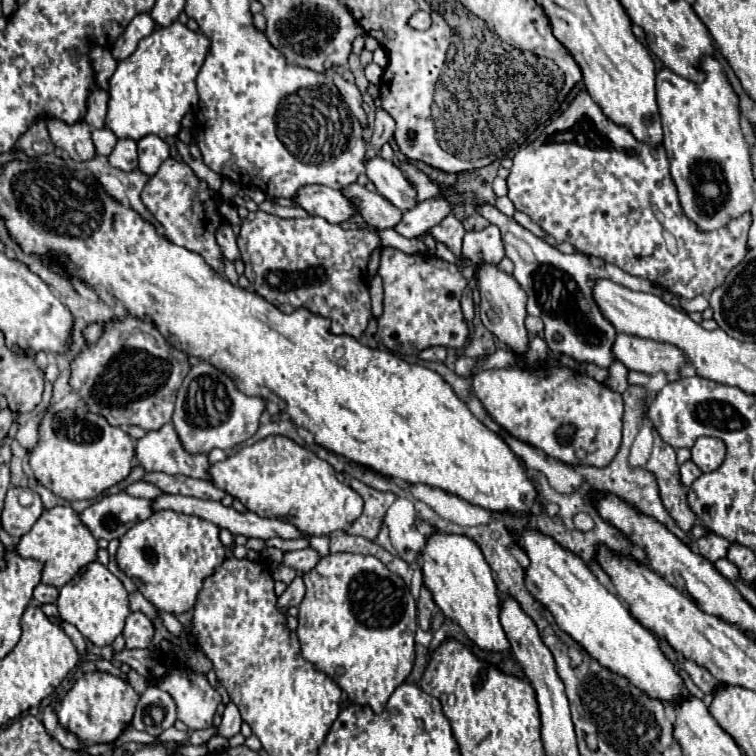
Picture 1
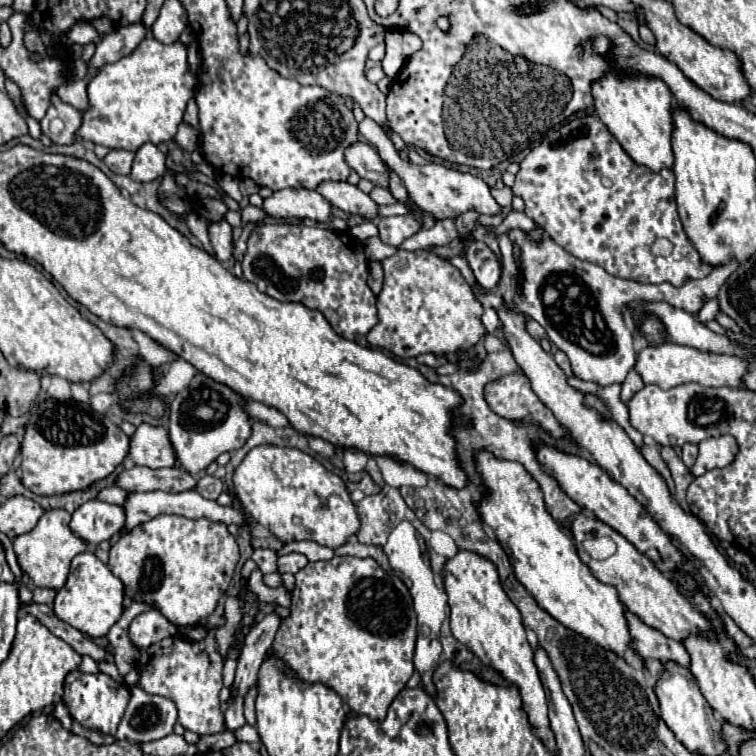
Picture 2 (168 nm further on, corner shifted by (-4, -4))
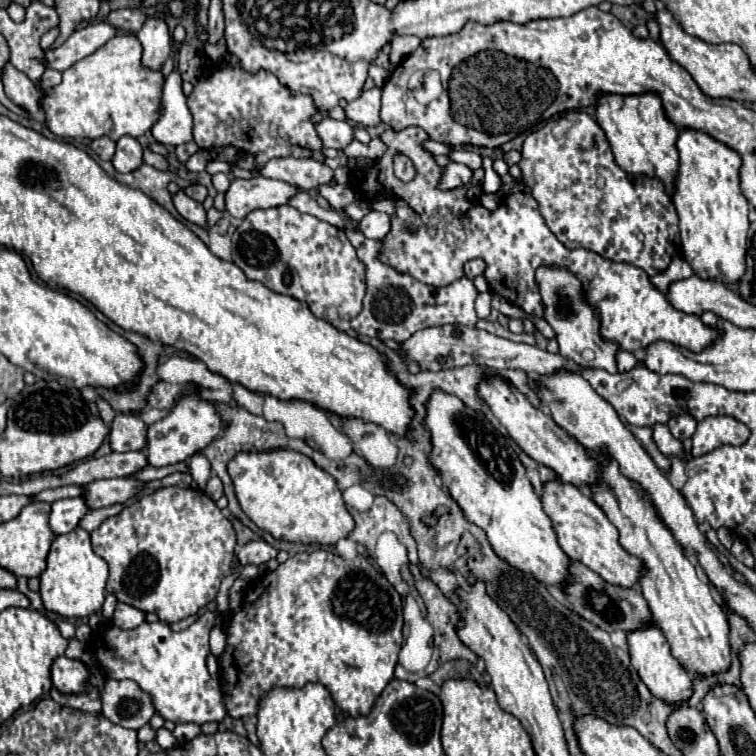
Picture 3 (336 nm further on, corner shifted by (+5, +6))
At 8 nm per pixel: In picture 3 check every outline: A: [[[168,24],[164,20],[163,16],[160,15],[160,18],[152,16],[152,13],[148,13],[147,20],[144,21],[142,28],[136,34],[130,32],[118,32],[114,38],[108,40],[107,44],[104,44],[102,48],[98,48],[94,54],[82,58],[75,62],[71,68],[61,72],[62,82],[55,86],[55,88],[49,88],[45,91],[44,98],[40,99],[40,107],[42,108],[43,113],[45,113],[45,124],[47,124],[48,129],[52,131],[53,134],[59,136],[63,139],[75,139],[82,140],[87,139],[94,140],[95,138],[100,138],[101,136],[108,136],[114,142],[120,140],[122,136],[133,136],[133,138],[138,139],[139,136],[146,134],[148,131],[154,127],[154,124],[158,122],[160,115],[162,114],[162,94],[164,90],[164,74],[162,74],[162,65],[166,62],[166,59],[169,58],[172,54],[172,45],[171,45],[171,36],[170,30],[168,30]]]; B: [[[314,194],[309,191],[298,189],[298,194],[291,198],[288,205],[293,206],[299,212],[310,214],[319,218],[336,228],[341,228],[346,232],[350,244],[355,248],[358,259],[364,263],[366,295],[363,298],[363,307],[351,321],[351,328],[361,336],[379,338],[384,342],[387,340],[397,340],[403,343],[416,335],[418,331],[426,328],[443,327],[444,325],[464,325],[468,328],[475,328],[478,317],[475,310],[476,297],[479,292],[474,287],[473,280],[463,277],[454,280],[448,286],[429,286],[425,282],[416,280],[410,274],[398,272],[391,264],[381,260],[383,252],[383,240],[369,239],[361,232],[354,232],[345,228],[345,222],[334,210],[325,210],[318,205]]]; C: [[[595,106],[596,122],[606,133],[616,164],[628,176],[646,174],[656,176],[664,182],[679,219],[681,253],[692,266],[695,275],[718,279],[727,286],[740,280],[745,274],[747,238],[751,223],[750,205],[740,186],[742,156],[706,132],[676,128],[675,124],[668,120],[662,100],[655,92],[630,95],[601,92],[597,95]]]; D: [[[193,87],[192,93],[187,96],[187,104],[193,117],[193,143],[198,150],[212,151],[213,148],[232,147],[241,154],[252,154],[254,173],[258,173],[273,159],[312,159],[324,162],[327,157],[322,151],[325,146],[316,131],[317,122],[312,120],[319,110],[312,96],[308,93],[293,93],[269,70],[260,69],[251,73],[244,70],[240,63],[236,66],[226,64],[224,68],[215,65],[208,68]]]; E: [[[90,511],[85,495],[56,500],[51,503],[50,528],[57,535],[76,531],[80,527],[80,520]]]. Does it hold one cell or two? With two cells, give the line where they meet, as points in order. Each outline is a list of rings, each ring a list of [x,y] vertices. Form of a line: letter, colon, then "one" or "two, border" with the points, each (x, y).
A: two, border (135, 34), (142, 49), (141, 61), (148, 67), (161, 67)
B: one
C: two, border (679, 129), (675, 139), (678, 163), (676, 165), (676, 173), (672, 178), (671, 195)
D: one
E: one

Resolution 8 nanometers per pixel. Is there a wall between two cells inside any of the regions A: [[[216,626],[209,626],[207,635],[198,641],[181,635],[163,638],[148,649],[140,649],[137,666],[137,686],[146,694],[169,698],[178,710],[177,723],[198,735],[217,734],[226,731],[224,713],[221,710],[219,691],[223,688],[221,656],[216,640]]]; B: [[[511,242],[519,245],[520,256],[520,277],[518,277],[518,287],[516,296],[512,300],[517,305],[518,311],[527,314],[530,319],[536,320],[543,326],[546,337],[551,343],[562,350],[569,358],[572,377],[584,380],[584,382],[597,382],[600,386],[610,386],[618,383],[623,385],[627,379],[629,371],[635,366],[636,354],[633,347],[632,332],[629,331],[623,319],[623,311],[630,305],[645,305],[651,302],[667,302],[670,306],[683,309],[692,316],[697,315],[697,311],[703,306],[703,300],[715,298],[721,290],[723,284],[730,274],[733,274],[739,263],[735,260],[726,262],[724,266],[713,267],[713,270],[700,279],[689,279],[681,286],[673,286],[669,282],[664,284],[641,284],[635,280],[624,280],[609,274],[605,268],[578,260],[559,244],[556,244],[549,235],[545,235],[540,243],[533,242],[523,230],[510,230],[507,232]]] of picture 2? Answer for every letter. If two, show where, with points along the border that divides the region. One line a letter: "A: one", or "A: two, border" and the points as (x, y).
A: one
B: one

